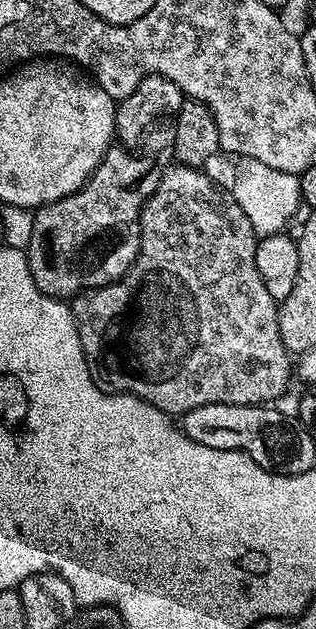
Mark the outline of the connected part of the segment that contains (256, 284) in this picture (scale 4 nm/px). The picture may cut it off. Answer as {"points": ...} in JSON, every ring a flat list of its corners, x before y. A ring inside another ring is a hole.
{"points":[[171,164,160,176,160,184,156,184,156,192,142,206,140,216,140,252,128,272,120,280,107,286,97,286,94,290,84,290,73,299,72,309,76,332,80,336,82,351,88,364,88,372,94,383,109,394,131,394,144,399,148,404,160,408,165,414,181,416,192,408,200,408,204,404,240,404,264,406,274,404,277,398,290,386,292,378,292,354,286,349,278,327,279,303,268,296,268,288,264,288,264,280,260,280,260,272,256,272,256,248,259,237,254,234,252,223,245,216,234,199,231,191,221,190,201,169]]}

